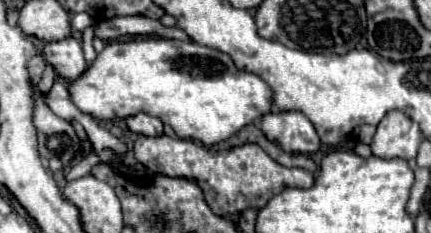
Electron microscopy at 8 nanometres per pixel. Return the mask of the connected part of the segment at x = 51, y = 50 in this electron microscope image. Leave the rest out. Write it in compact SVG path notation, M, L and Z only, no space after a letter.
M65 38L61 42L49 42L43 48L43 58L57 70L57 74L65 82L73 82L75 78L79 78L79 74L83 74L83 70L87 70L83 48L75 38Z

